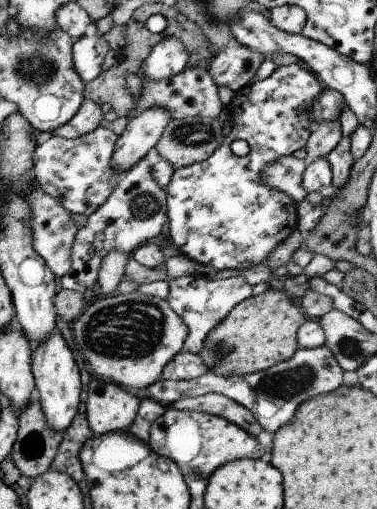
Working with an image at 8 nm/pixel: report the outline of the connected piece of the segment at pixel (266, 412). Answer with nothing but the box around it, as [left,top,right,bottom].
[148,344,344,433]

